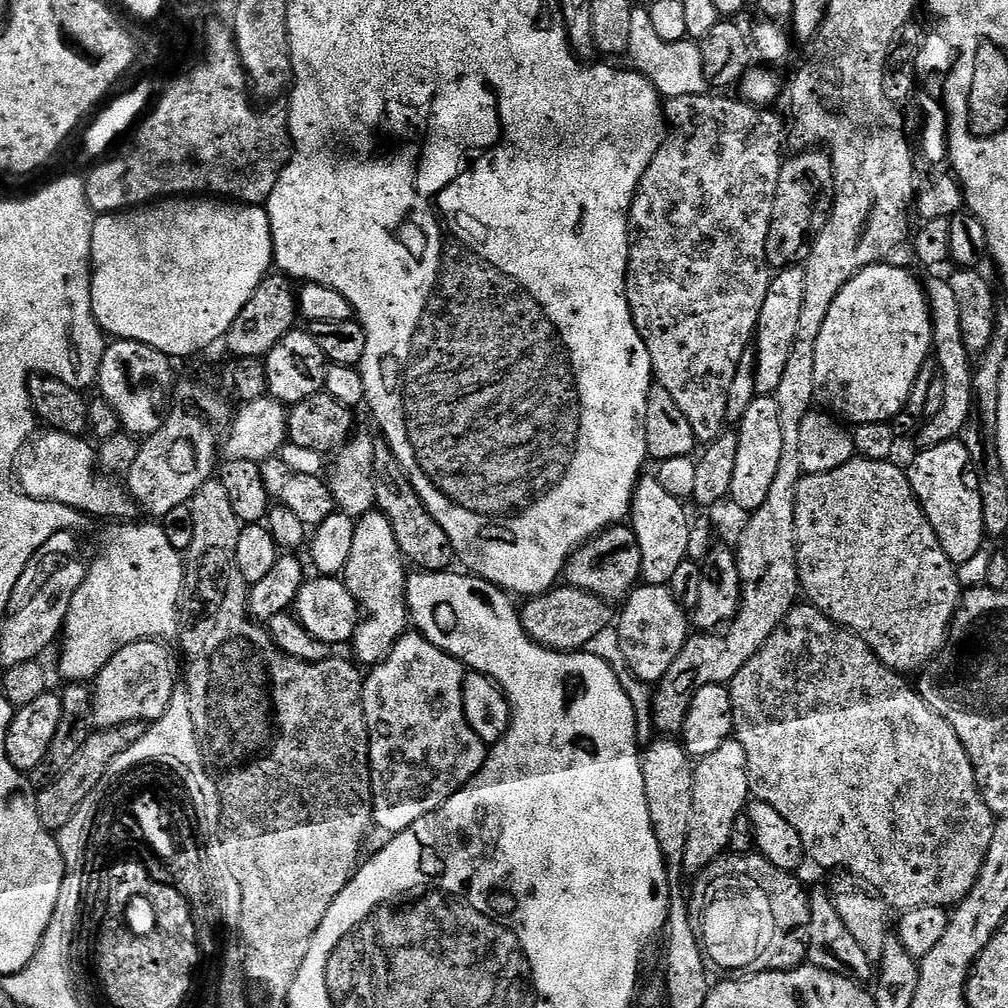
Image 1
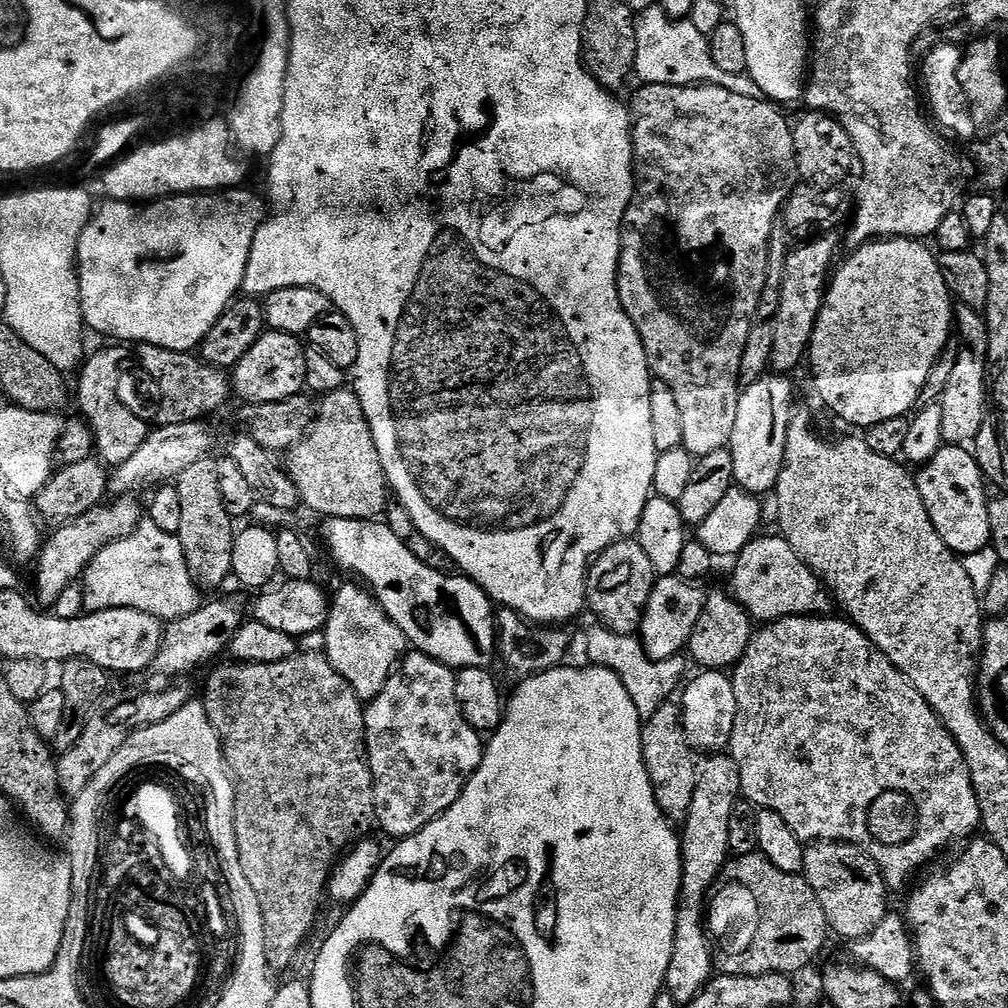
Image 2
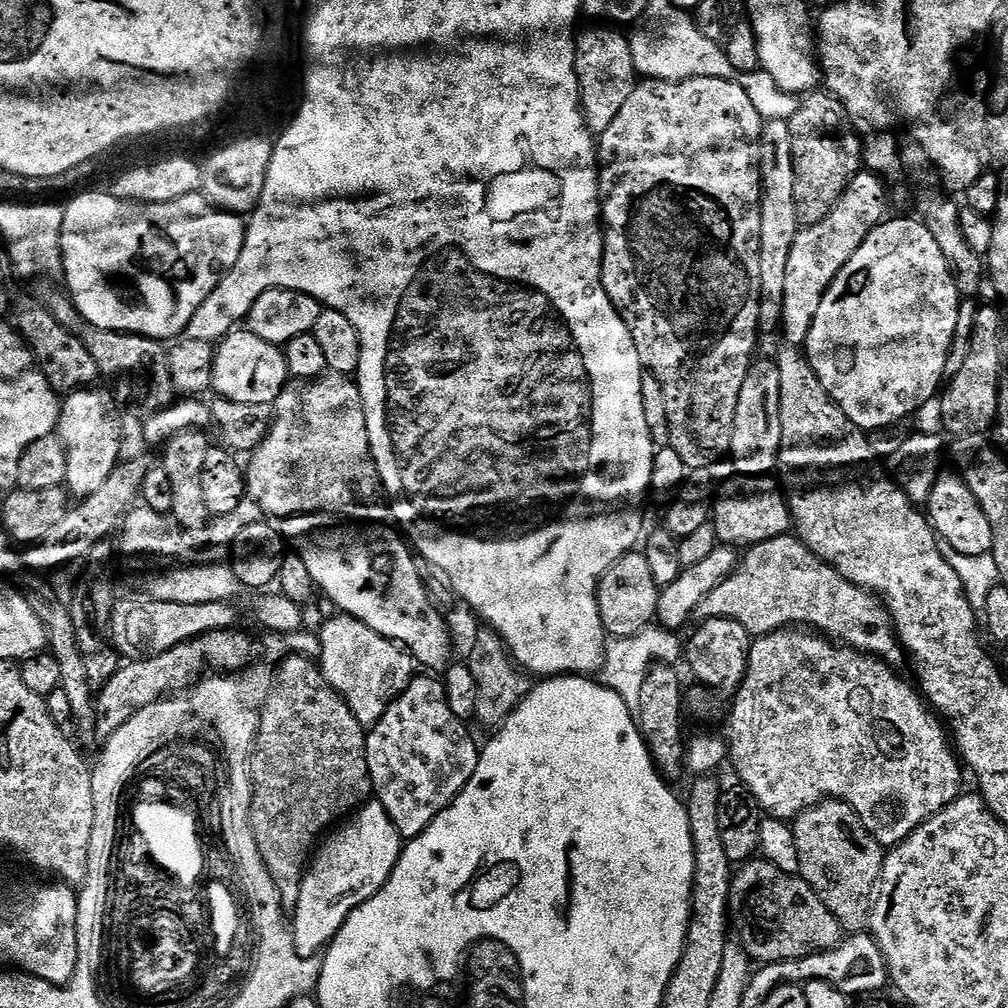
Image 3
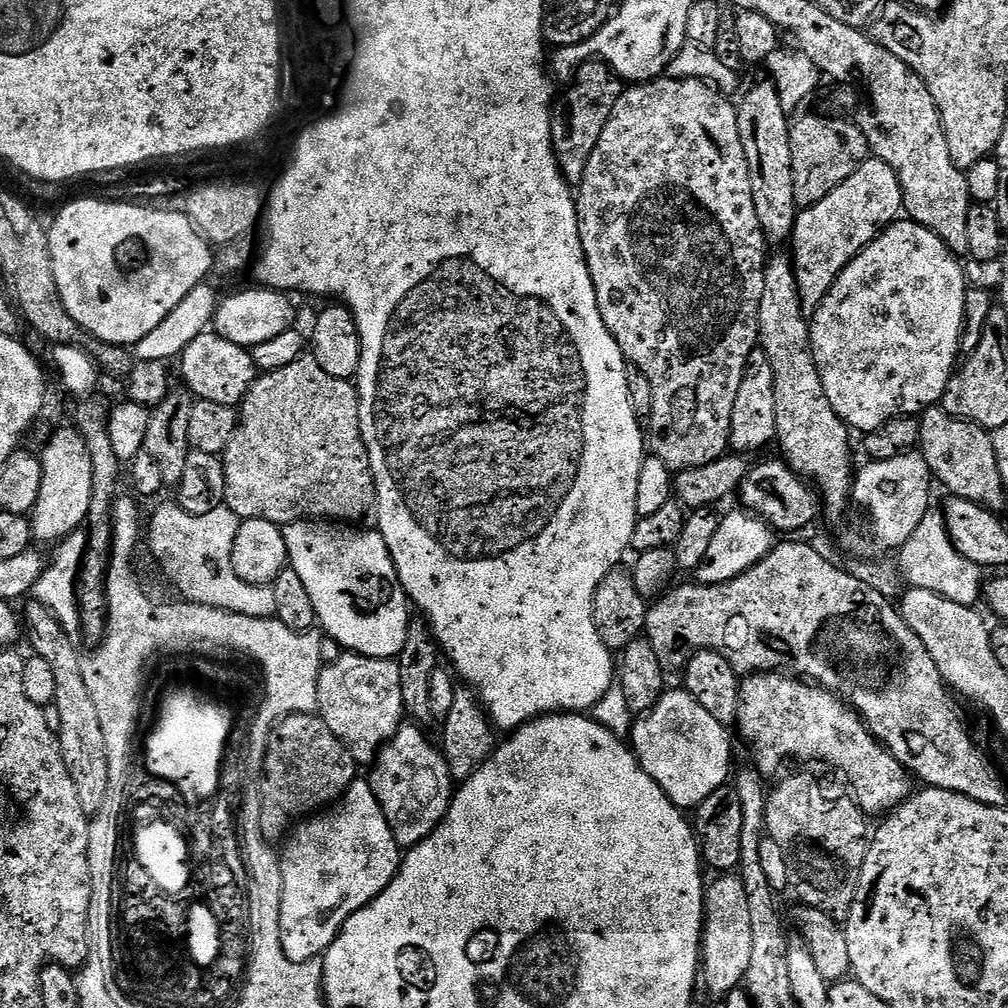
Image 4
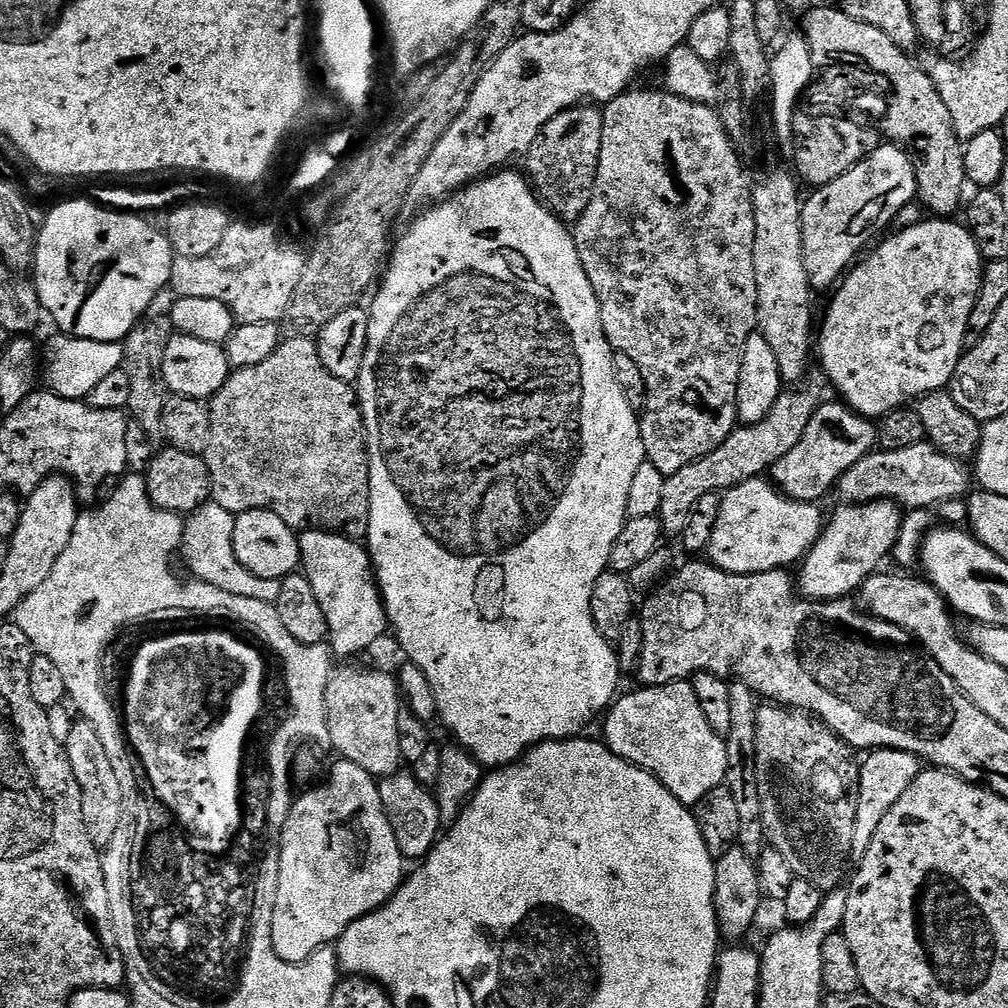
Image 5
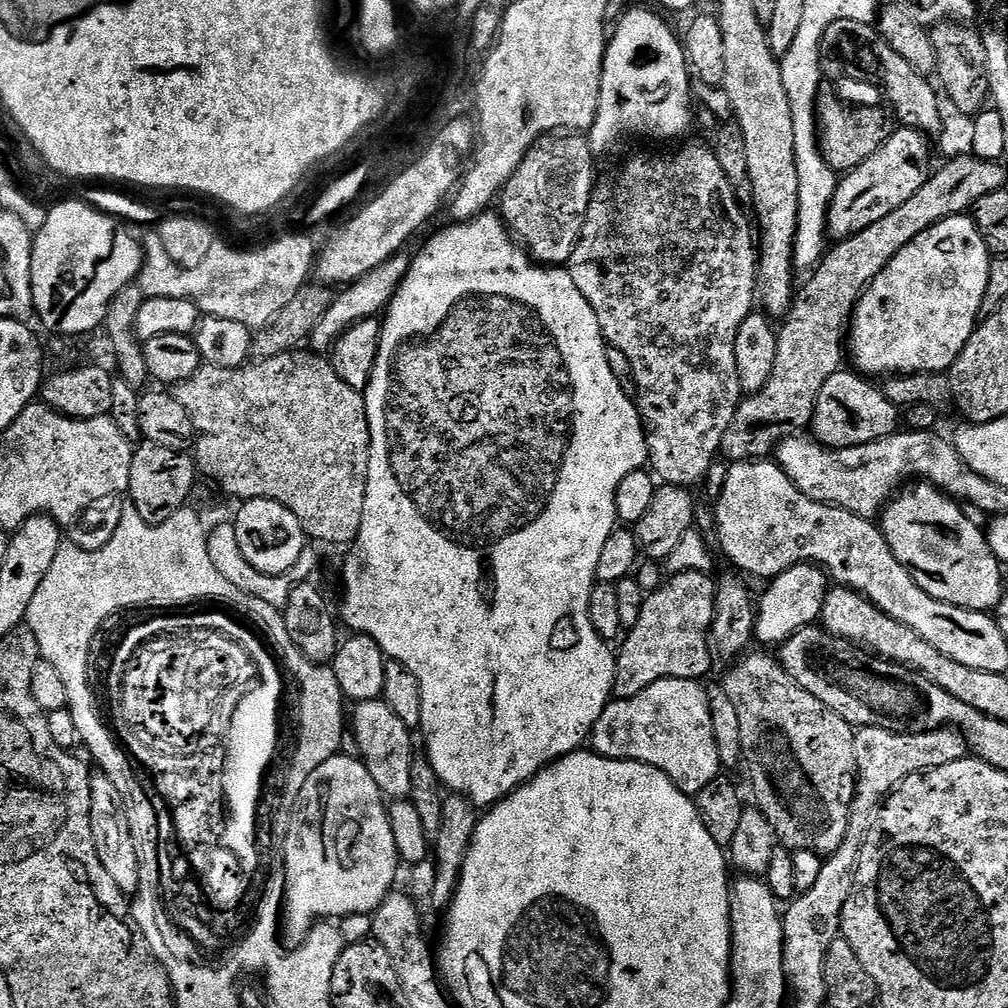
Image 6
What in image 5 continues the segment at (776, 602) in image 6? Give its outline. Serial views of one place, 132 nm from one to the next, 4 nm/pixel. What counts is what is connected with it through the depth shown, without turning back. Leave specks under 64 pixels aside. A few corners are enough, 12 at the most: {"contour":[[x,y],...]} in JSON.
{"contour":[[896,502],[840,506],[799,565],[807,599],[853,595],[891,555]]}

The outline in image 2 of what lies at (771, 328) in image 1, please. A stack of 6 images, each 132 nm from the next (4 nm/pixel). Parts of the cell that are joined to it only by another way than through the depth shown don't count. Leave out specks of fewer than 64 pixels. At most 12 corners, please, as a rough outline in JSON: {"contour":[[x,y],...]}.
{"contour":[[835,238],[793,247],[772,326],[771,371],[805,363]]}

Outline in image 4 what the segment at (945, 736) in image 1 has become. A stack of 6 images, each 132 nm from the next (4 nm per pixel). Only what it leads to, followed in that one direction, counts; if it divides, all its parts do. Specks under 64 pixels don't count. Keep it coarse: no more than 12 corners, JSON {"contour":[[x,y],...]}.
{"contour":[[745,675],[736,718],[761,773],[825,760],[868,814],[914,791],[909,769],[836,693]]}

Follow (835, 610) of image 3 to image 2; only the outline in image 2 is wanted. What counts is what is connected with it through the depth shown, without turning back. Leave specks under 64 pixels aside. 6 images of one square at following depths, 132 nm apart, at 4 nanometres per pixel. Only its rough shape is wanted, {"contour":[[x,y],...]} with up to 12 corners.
{"contour":[[779,534],[734,557],[730,591],[756,622],[834,600]]}

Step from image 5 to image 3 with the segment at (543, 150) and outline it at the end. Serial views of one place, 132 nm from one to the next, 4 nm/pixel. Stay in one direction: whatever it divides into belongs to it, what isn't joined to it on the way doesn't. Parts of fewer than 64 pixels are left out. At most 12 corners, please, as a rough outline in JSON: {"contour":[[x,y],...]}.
{"contour":[[576,36],[580,106],[593,134],[614,122],[638,77],[629,37]]}

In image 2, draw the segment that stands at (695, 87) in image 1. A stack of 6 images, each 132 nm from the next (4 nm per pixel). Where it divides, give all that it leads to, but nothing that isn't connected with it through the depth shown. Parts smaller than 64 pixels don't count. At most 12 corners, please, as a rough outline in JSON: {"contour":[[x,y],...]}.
{"contour":[[659,6],[635,17],[635,79],[765,99],[714,66],[708,37]]}

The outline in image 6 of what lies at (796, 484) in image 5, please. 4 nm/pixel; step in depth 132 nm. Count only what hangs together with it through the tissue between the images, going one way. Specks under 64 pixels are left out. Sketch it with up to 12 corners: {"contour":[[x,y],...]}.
{"contour":[[838,371],[818,392],[811,435],[825,448],[897,433],[899,407]]}

